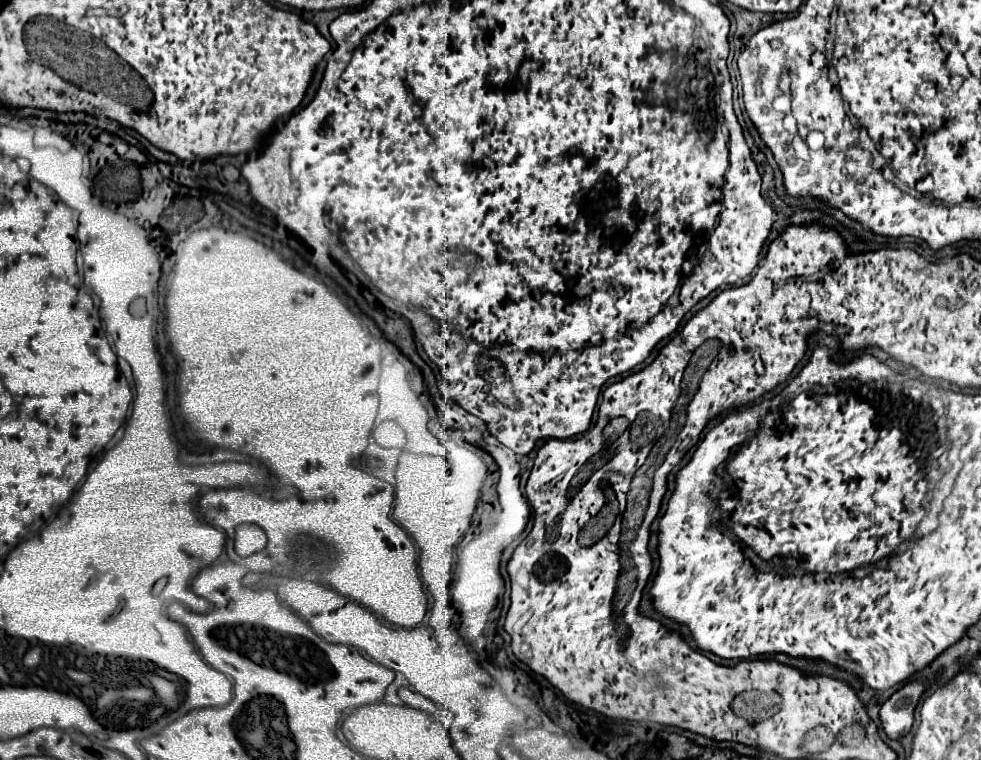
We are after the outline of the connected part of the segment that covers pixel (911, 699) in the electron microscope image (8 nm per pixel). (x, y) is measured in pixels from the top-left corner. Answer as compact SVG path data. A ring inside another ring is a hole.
M922 679L910 681L900 687L880 709L880 721L890 739L902 739L914 723L914 709L926 691ZM898 725L898 727L896 727Z

